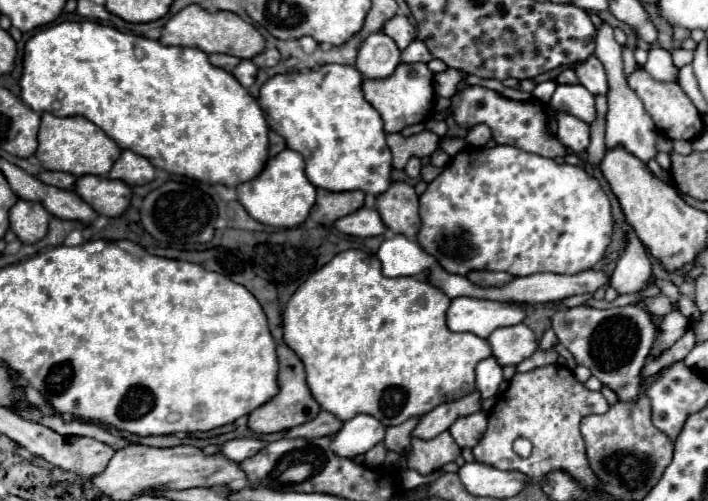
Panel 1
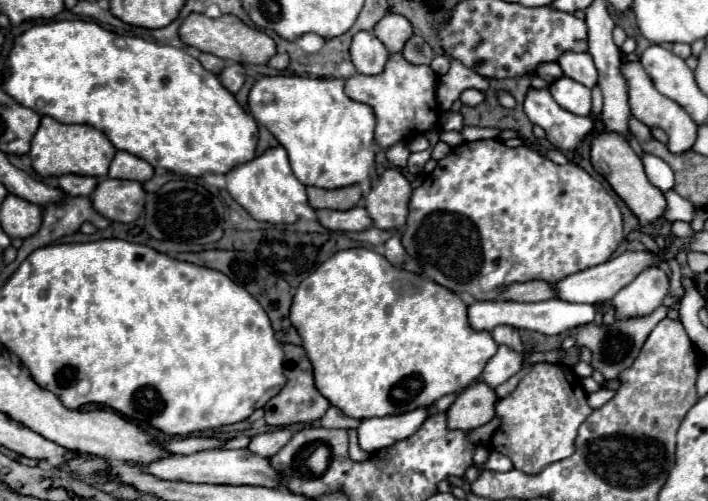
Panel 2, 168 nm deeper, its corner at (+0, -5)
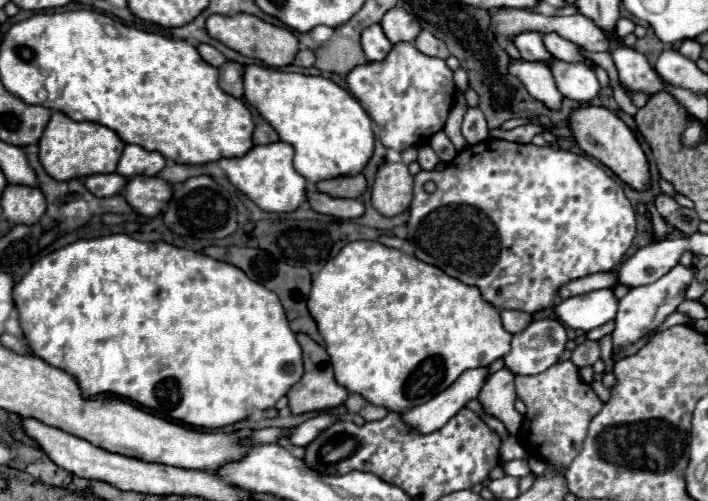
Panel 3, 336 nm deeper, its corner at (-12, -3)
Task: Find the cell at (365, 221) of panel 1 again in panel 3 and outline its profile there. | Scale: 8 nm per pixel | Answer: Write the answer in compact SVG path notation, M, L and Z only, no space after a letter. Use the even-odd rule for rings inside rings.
M308 186L306 194L308 194L310 206L316 212L332 216L332 218L338 218L338 220L354 220L354 218L364 216L364 212L366 212L366 208L364 208L364 204L360 200L332 198L332 196L326 196L326 194L318 192L316 188L310 188L310 186Z

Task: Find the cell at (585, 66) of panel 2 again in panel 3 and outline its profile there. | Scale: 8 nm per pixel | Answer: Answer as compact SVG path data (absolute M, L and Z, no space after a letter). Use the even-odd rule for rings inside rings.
M544 34L544 46L546 46L546 50L554 56L554 58L558 58L558 60L562 60L562 62L586 62L586 56L580 52L580 48L574 44L574 42L568 42L568 40L564 40L564 38L560 38L558 34Z

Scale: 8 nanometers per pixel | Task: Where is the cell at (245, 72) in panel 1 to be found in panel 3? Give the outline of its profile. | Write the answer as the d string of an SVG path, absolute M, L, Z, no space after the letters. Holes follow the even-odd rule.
M226 62L224 66L220 66L220 88L234 98L242 98L244 96L244 66L238 62L236 64Z

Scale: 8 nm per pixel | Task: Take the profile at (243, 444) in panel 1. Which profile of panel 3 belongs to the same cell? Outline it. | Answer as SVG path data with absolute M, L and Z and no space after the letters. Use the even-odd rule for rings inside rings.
M318 414L306 422L302 422L300 426L292 428L288 434L288 442L292 446L308 446L322 430L326 430L330 424L334 422L334 418L330 414Z

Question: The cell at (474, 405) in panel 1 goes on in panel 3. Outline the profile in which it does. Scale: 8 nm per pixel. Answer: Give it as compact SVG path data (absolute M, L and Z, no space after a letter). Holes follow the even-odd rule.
M508 368L498 370L484 382L484 386L478 394L478 402L482 404L482 408L488 416L502 420L510 434L518 434L522 416L514 408L514 402L516 402L514 374Z

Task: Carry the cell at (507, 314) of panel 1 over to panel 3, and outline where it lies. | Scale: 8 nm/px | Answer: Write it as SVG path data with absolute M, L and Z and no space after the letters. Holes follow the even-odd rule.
M612 288L594 290L592 294L580 294L576 298L566 298L554 308L554 316L564 322L564 326L574 330L594 330L616 316L618 300Z

